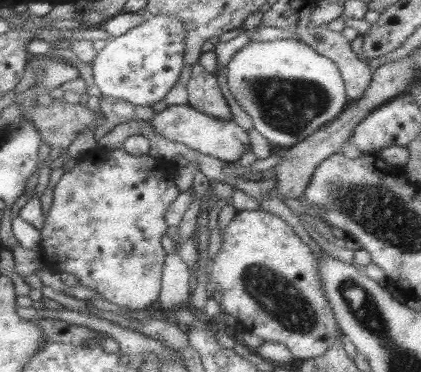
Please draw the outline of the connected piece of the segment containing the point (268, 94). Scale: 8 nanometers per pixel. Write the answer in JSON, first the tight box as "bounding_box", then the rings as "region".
{"bounding_box":[226,39,351,147],"region":[[[298,39],[250,41],[233,54],[226,74],[236,102],[272,146],[291,147],[306,140],[351,102],[337,64]]]}

